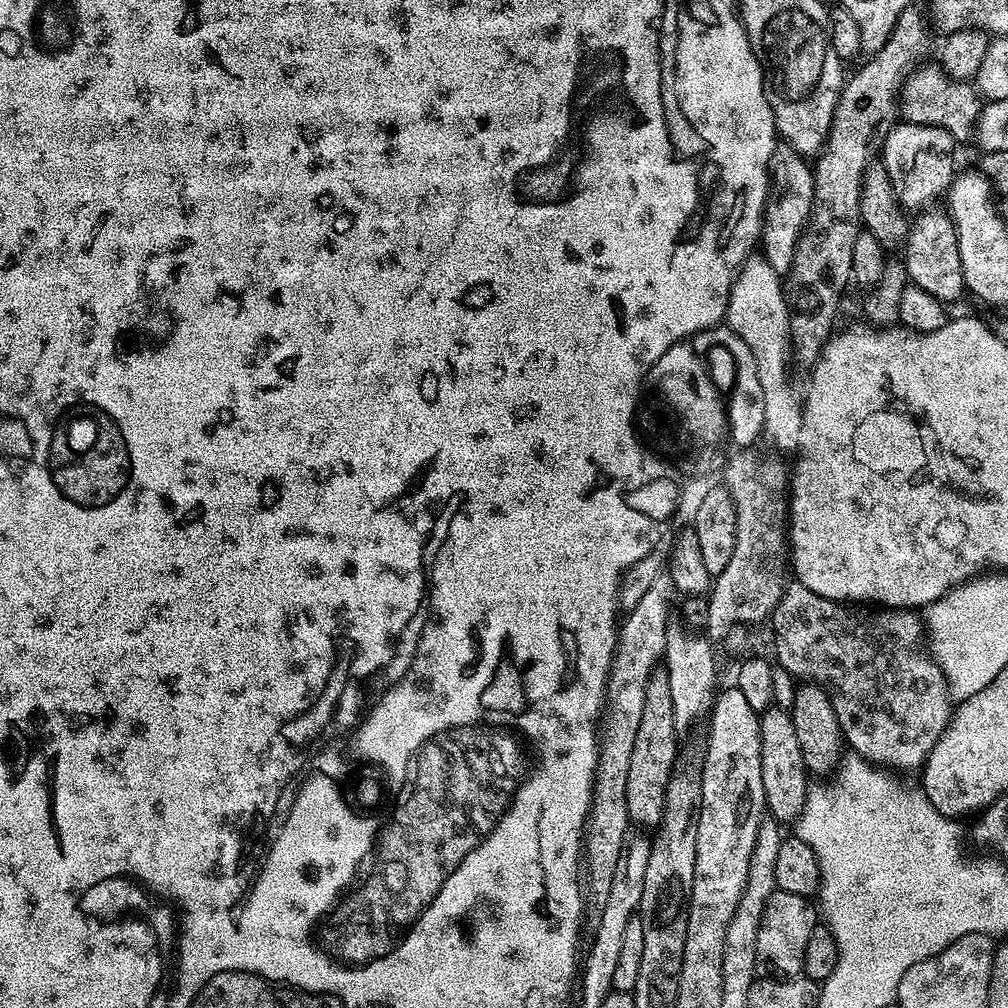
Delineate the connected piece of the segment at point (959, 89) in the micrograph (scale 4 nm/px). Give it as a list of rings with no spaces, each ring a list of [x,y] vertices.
[[[939,63],[927,64],[913,67],[905,75],[898,93],[899,115],[909,124],[933,124],[944,128],[958,142],[971,141],[982,107],[979,91],[969,81],[949,76]]]

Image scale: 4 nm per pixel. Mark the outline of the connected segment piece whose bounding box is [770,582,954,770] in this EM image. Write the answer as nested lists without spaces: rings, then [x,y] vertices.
[[[792,582],[784,589],[782,598],[778,598],[771,624],[776,631],[775,663],[796,678],[811,678],[827,688],[843,739],[853,753],[898,770],[919,769],[923,765],[938,738],[948,729],[954,701],[948,695],[942,670],[922,647],[922,620],[915,611],[886,607],[877,610],[872,606],[822,598],[822,594],[814,594],[814,590]]]

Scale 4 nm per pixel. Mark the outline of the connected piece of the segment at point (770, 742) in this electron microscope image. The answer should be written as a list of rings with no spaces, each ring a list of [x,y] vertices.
[[[775,706],[759,713],[759,717],[764,802],[771,819],[784,826],[791,825],[800,816],[810,787],[810,773],[804,766],[802,746],[794,731],[794,718],[791,711]]]

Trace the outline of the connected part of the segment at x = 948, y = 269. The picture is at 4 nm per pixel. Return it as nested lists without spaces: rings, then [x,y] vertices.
[[[924,210],[919,213],[917,220],[911,221],[908,238],[903,245],[902,259],[906,270],[908,271],[908,279],[911,283],[916,284],[919,288],[926,290],[928,294],[934,294],[936,298],[945,302],[956,300],[960,295],[965,295],[964,287],[964,271],[962,270],[962,254],[958,254],[958,234],[956,233],[956,223],[952,220],[951,215],[947,211],[928,212],[932,210]]]

